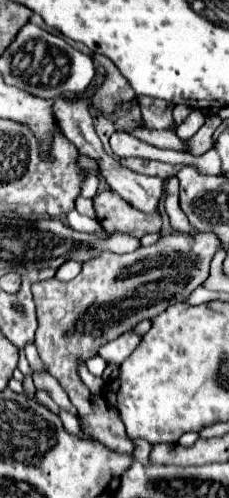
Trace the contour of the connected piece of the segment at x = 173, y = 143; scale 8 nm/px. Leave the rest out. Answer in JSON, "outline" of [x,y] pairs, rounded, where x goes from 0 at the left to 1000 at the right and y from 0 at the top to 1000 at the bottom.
{"outline":[[[590,255],[590,259],[563,263],[563,271],[616,279],[616,283],[668,291],[668,295],[694,295],[694,299],[764,299],[764,303],[817,303],[817,299],[825,299],[817,283],[782,279],[764,259],[738,259],[738,263],[686,263],[686,259]]]}

